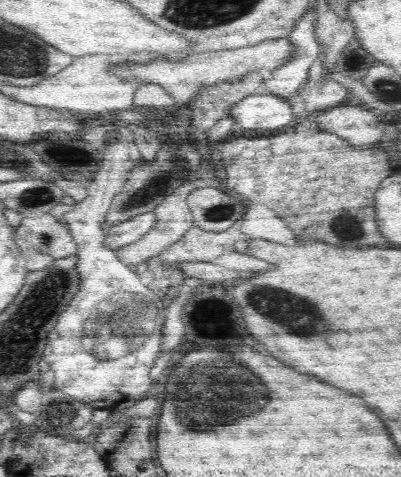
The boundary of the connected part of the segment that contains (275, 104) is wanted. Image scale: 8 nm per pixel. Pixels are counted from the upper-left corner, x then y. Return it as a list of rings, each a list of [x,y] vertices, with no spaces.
[[[248,95],[241,99],[228,113],[234,118],[240,131],[256,131],[258,135],[288,125],[295,114],[286,99],[277,95]]]

